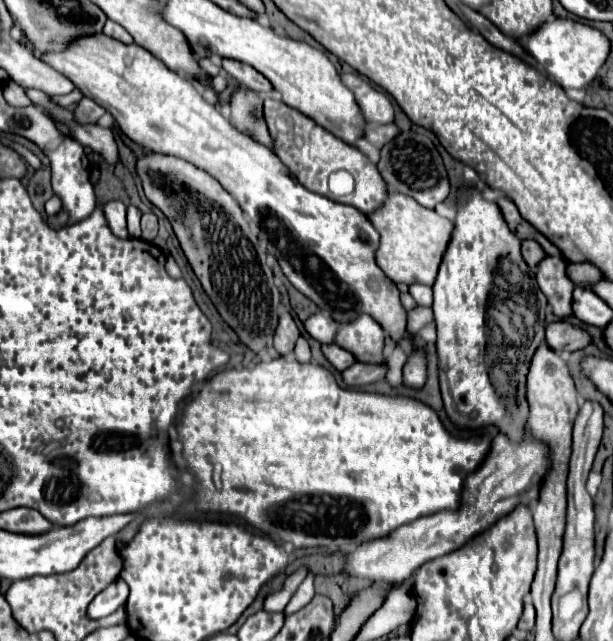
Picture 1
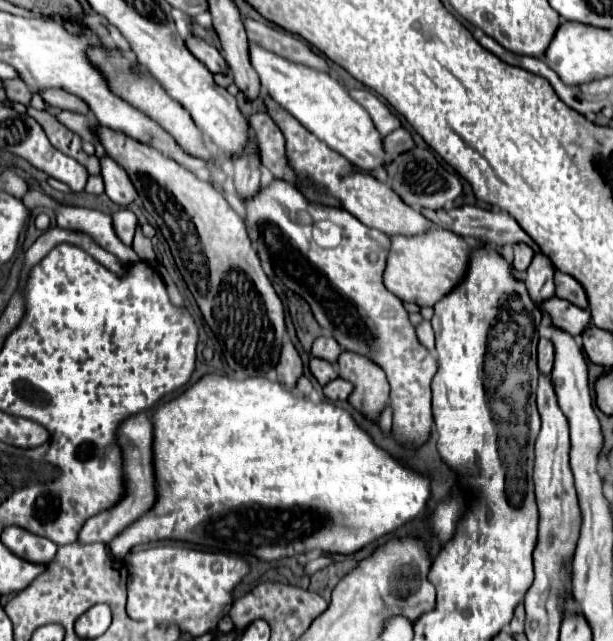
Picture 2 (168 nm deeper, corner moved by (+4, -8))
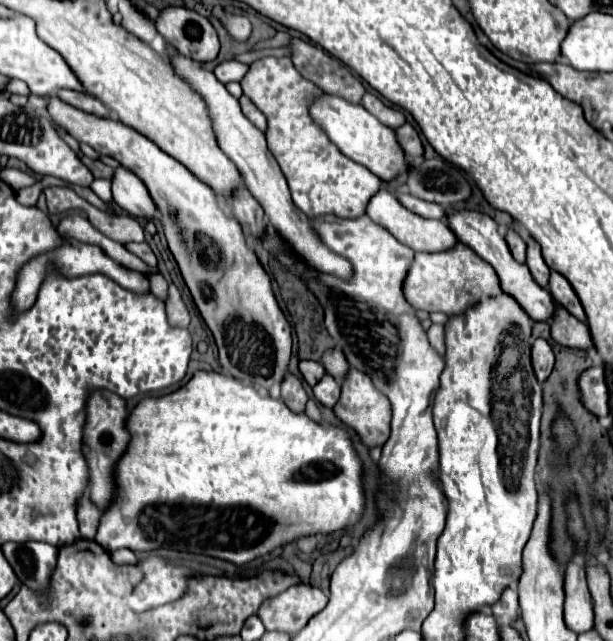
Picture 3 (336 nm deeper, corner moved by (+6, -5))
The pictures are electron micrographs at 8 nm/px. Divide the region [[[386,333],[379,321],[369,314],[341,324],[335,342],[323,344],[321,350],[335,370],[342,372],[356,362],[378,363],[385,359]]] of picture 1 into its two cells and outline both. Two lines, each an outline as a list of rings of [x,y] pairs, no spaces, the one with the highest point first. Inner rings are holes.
[[[369,314],[356,315],[356,319],[341,324],[335,344],[352,352],[358,362],[378,363],[385,359],[384,340],[386,333],[379,321]]]
[[[335,342],[323,344],[321,350],[323,350],[323,354],[335,370],[339,372],[346,370],[346,368],[351,368],[352,364],[358,362],[352,352],[348,352],[348,350],[340,347],[339,344],[335,344]]]

